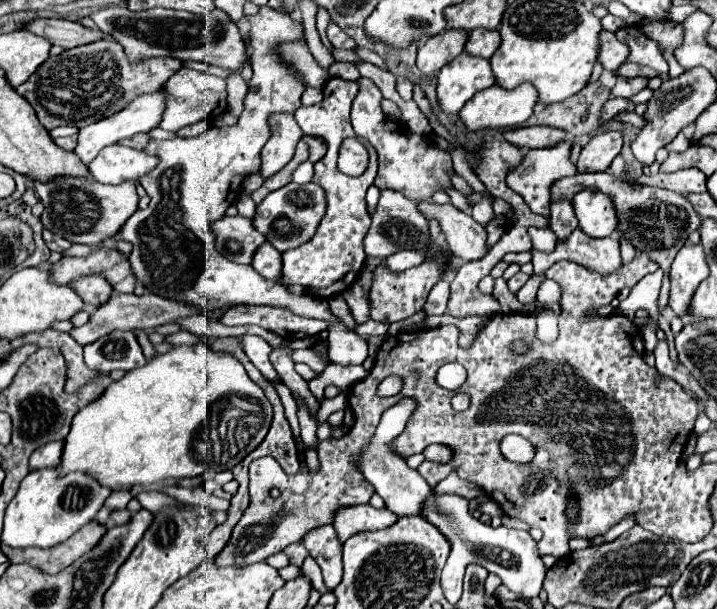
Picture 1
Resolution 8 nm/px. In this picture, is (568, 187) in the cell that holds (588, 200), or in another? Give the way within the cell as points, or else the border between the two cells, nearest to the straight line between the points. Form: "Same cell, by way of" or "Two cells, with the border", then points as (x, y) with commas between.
Two cells, with the border (573, 199), (585, 188), (607, 193), (612, 197), (617, 211), (618, 224), (616, 233)

